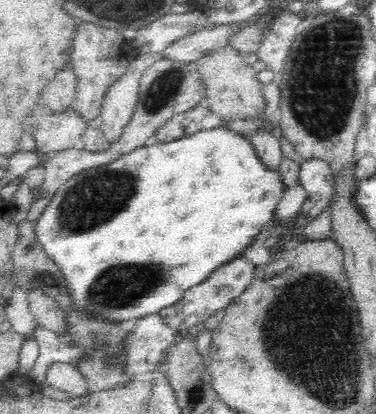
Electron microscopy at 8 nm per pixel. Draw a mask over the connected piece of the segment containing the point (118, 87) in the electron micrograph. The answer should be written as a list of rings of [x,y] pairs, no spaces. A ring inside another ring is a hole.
[[[154,53],[137,55],[128,69],[107,90],[103,97],[100,111],[103,134],[109,143],[115,142],[122,133],[124,126],[133,116],[139,100],[140,79],[146,69],[156,63],[159,56]]]

